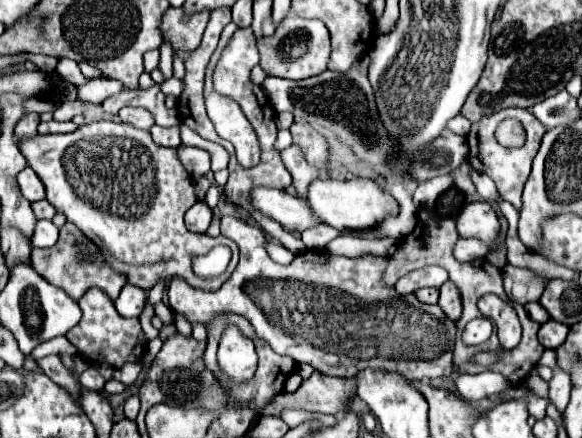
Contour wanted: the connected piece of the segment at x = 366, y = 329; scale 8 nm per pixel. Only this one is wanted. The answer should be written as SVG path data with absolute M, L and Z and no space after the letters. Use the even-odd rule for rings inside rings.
M233 216L221 218L221 234L231 238L239 250L241 258L231 274L231 278L217 292L201 292L191 288L181 278L173 278L169 286L169 306L175 314L187 318L191 326L203 324L209 326L217 314L241 314L255 328L257 338L265 340L277 354L291 356L297 364L311 364L317 372L325 376L351 378L361 370L383 370L397 372L407 380L439 378L459 372L451 364L451 346L455 344L455 322L441 314L439 306L421 304L413 294L399 296L395 288L383 284L383 272L387 258L379 256L361 256L361 258L343 258L331 256L325 258L321 252L307 250L299 254L291 266L281 266L271 260L265 248L265 234L261 228L255 228L247 222L241 222Z

